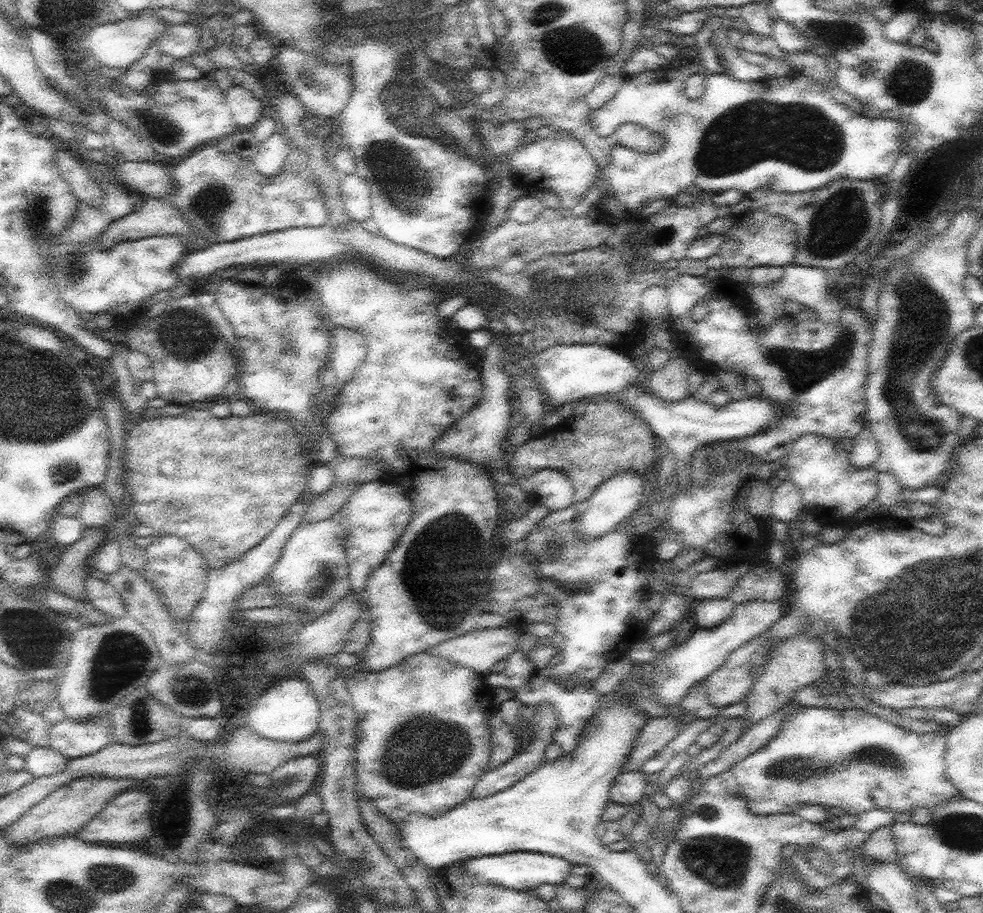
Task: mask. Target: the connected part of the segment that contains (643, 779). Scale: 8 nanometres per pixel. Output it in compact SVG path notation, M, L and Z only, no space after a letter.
M642 770L618 775L610 790L609 800L618 804L638 803L645 794L647 778L648 775Z

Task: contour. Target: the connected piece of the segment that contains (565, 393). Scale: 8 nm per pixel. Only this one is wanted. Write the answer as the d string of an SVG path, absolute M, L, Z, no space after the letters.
M598 344L554 346L537 354L533 364L541 381L546 404L554 410L562 404L576 404L588 396L598 399L602 394L620 394L626 387L639 383L640 370L634 364L632 354L616 352L614 348Z

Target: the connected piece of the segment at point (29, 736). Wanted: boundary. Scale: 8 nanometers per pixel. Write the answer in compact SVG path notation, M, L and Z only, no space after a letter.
M20 706L10 713L4 729L26 741L32 749L49 747L49 733L53 725L40 713L25 710Z

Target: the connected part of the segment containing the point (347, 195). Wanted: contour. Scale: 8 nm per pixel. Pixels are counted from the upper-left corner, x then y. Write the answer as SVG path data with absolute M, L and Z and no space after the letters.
M358 173L341 180L340 189L348 215L354 223L362 223L371 216L371 190L369 184Z

